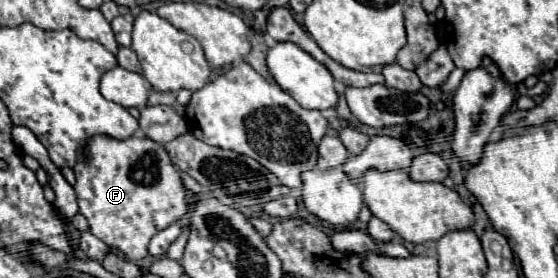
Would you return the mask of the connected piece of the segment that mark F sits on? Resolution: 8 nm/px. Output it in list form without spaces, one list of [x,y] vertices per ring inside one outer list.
[[[95,136],[89,140],[89,144],[89,162],[77,162],[73,168],[77,178],[75,194],[79,202],[79,212],[87,218],[91,234],[103,240],[109,248],[121,250],[129,260],[141,260],[149,254],[147,246],[151,236],[187,214],[189,204],[181,176],[177,168],[171,164],[165,148],[151,138],[131,136],[127,140],[113,140],[107,136]]]

